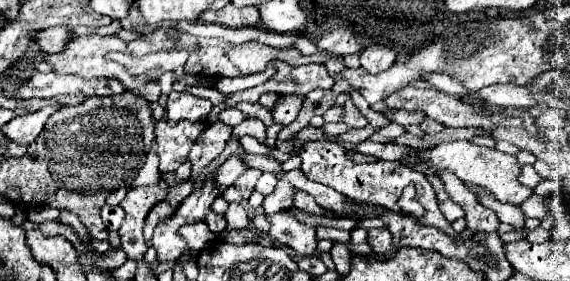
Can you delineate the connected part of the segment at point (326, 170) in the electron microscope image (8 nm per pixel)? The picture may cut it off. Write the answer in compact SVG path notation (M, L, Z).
M310 141L300 151L300 157L302 157L302 171L304 171L304 175L308 179L324 183L324 185L336 189L338 193L342 193L342 195L346 195L350 199L356 199L360 203L378 203L378 205L384 205L384 207L396 211L398 215L402 215L402 211L398 211L396 201L398 201L402 189L406 185L414 185L416 187L416 201L426 209L426 219L422 219L422 225L436 227L438 231L442 231L442 233L446 233L446 235L450 235L454 239L470 239L470 235L474 235L470 229L464 229L462 235L458 235L450 227L450 223L442 217L442 213L438 209L436 195L434 195L434 189L428 183L428 179L422 173L412 171L408 165L402 165L402 161L354 163L354 161L350 161L346 157L346 151L342 147L338 147L338 143L332 143L332 141Z

